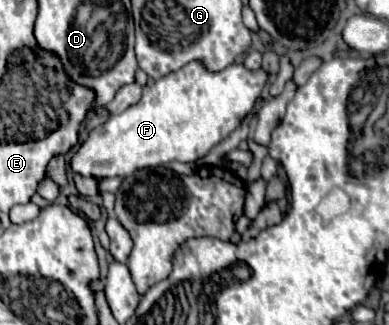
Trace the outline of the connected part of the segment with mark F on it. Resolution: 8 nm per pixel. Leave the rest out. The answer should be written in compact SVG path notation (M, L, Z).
M190 62L184 68L152 82L144 88L142 100L122 114L112 114L104 126L94 128L84 144L76 150L72 156L72 172L80 176L90 178L114 178L114 176L128 176L140 168L154 168L168 164L172 160L178 162L196 162L198 158L204 158L220 140L224 140L238 124L244 120L244 116L252 110L254 100L262 94L262 88L268 80L268 74L260 68L256 72L246 70L242 64L232 64L222 72L208 72L200 62Z

